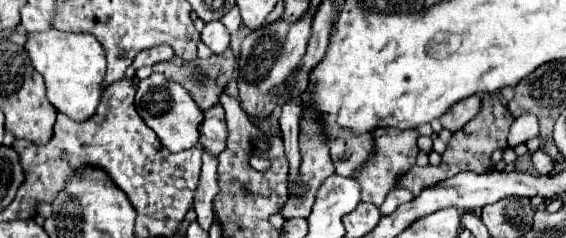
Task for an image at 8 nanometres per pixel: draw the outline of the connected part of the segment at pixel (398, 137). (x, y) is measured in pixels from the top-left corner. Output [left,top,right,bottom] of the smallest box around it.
[354,127,418,207]

